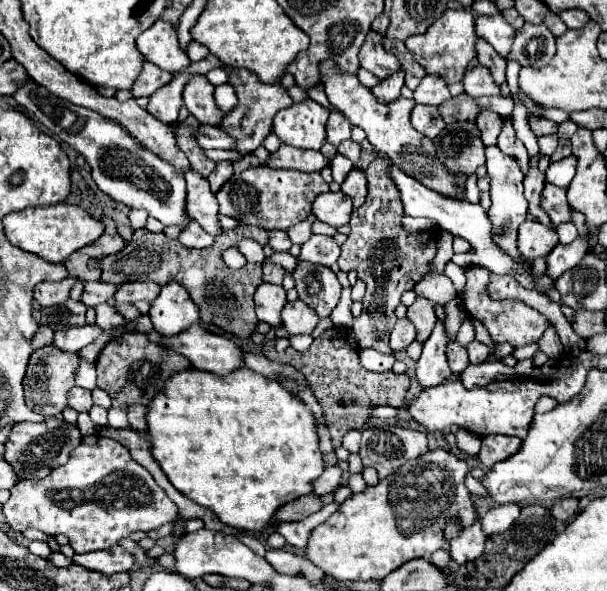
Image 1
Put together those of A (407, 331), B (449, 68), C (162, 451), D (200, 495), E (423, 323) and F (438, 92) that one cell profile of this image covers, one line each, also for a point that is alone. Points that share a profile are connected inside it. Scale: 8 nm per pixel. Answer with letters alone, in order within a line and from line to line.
A
B
C D
E
F

